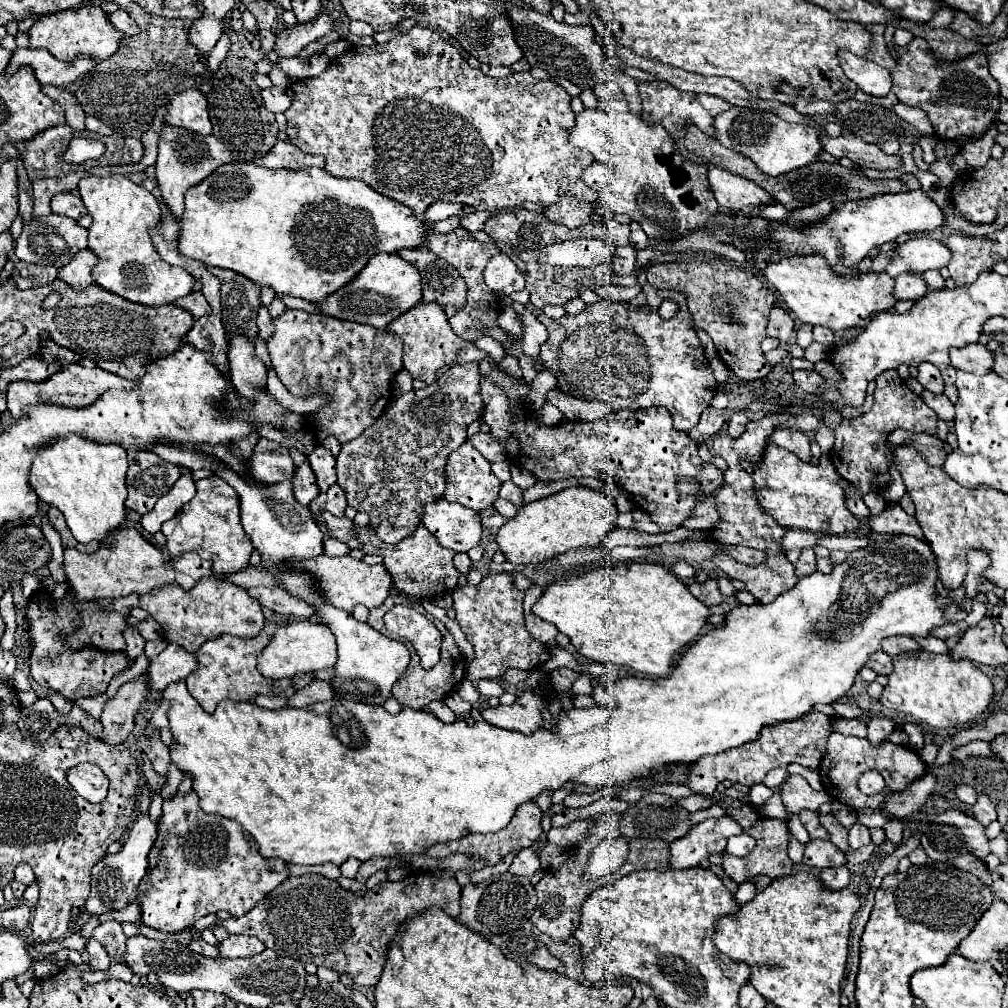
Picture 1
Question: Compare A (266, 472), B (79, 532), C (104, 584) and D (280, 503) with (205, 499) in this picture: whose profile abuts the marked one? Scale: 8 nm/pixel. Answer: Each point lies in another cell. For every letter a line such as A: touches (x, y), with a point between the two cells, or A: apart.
A: apart
B: apart
C: touches (193, 551)
D: touches (238, 508)

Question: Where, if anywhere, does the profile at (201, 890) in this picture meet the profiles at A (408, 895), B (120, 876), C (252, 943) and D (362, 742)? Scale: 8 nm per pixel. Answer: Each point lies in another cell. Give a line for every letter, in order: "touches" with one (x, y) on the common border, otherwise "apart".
A: touches (260, 899)
B: touches (149, 851)
C: apart
D: touches (241, 827)

